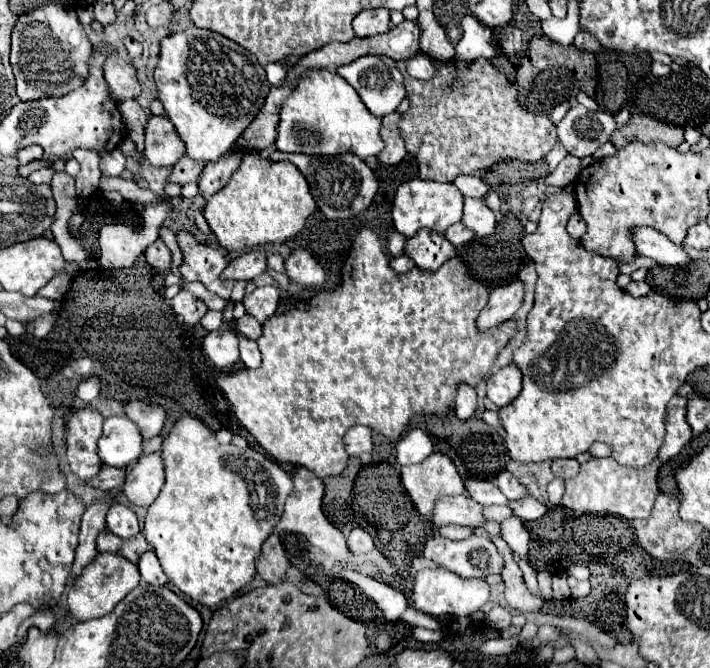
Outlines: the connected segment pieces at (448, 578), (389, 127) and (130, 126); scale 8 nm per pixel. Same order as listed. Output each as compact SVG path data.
M424 569L416 575L414 589L412 589L412 601L418 611L424 611L428 615L440 617L440 615L470 615L478 611L488 601L490 589L484 583L484 579L462 579L456 573L450 573L446 569Z
M396 111L382 119L382 131L380 133L382 133L382 139L386 145L378 155L378 161L382 165L398 165L406 155L406 145L404 145L404 139L400 137L400 131L398 131L400 119L402 119L402 115Z
M134 99L120 101L118 111L122 115L122 121L126 121L126 135L134 141L138 149L144 149L144 125L146 125L146 113L138 107Z

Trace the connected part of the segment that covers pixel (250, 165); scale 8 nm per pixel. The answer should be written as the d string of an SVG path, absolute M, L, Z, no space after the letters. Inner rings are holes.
M252 153L242 159L242 165L232 175L230 183L214 193L214 197L206 199L204 217L224 249L240 251L294 237L314 211L316 203L308 183L292 163L272 163L258 153Z

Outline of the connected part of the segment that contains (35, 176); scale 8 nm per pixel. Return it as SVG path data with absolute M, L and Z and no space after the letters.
M40 169L40 171L34 171L28 179L32 181L32 183L38 183L38 185L42 185L42 183L50 183L52 181L52 177L54 177L54 169Z

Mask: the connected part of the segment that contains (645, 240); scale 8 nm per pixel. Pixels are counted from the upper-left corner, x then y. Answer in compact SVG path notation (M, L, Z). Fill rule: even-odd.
M636 227L632 229L632 241L636 245L636 253L654 259L660 265L684 265L688 263L688 255L680 245L674 245L664 233L652 227Z

